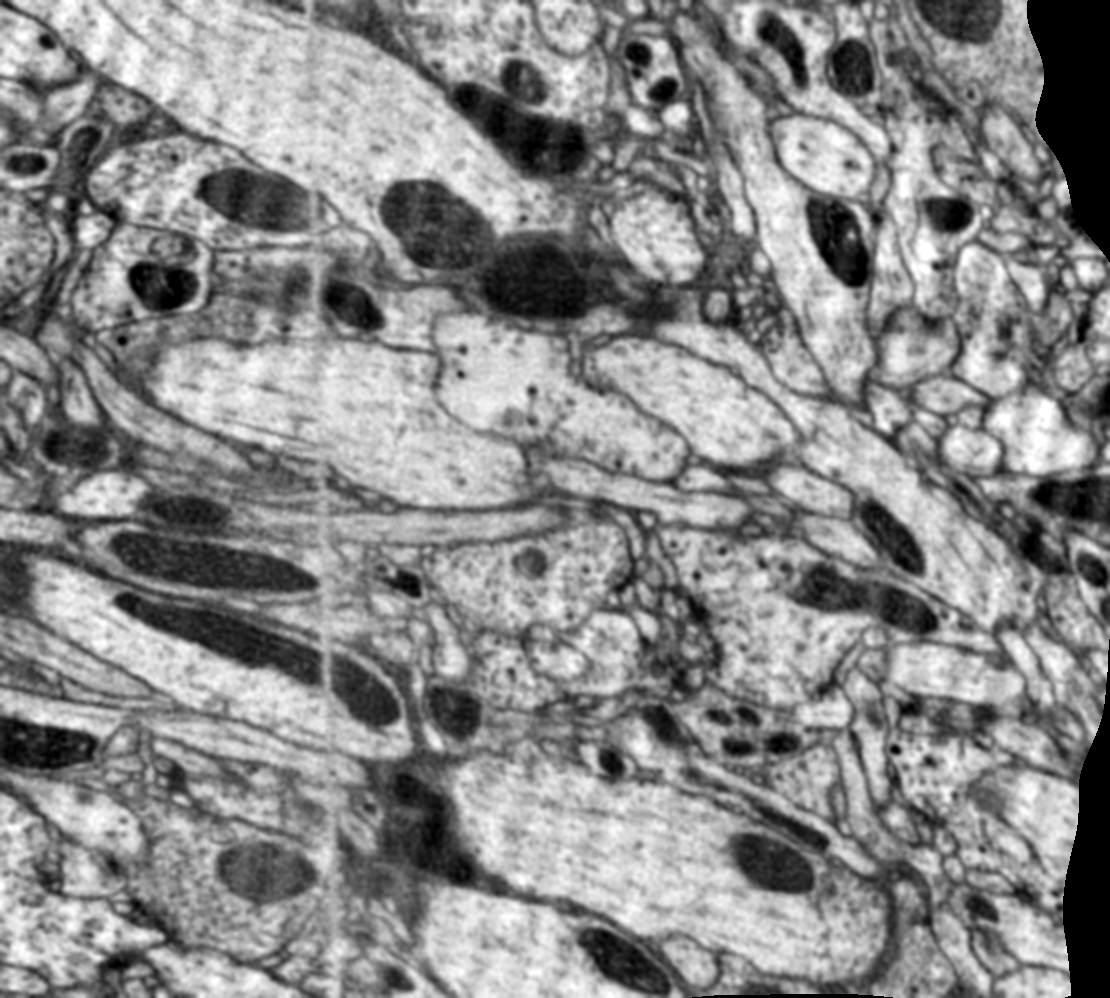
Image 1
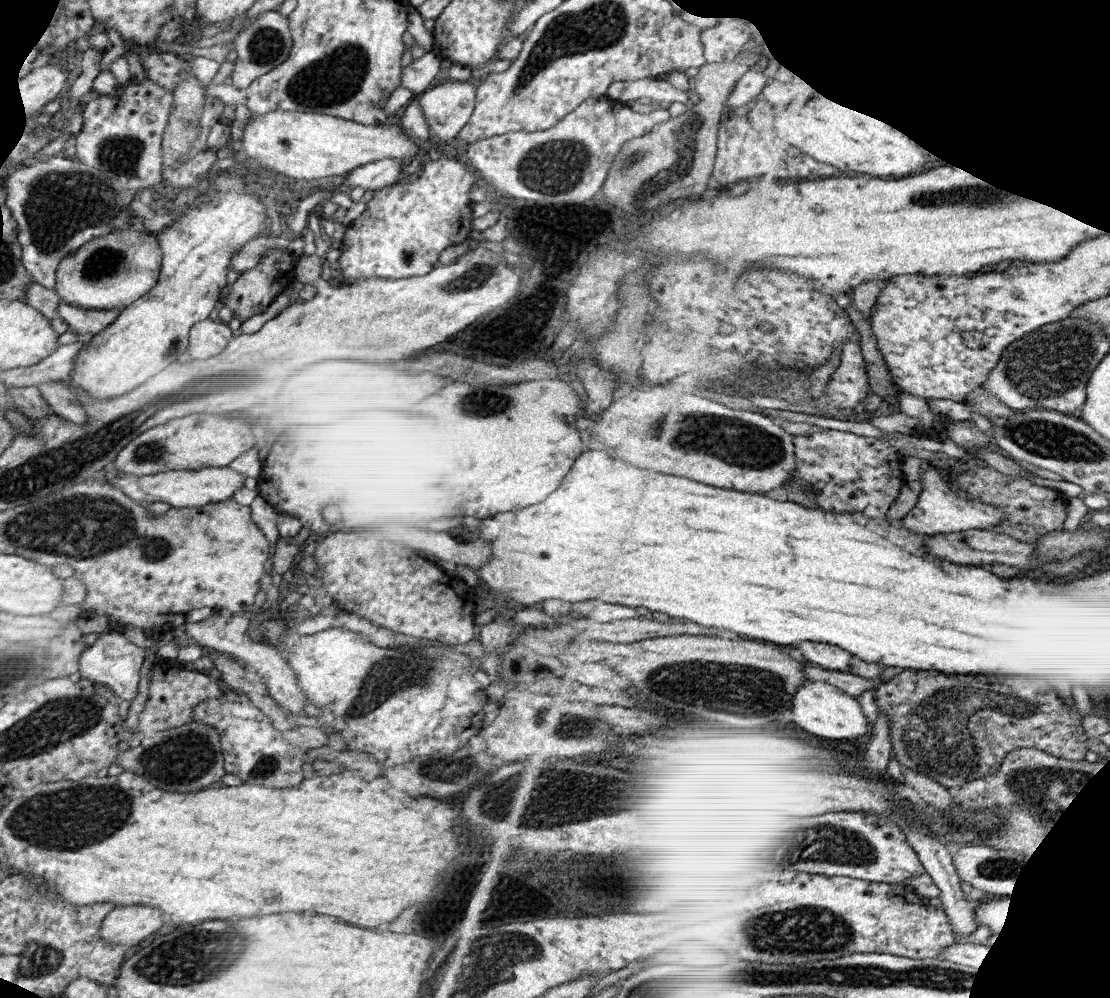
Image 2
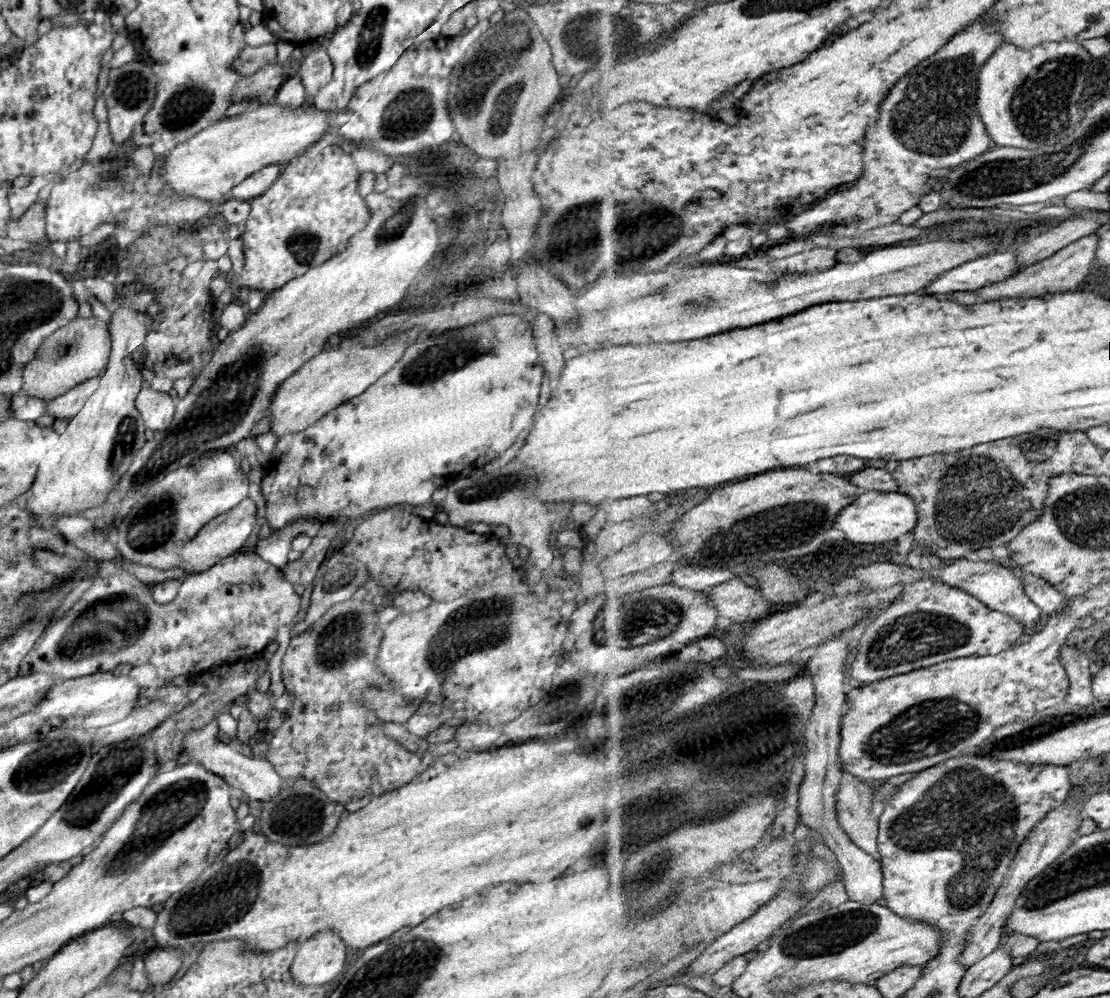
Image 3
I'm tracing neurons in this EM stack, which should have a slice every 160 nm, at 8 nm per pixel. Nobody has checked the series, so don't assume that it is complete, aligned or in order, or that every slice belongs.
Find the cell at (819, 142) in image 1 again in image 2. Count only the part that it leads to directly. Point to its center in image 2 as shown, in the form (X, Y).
(302, 145)

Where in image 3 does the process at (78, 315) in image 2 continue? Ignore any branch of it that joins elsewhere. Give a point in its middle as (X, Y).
(67, 406)

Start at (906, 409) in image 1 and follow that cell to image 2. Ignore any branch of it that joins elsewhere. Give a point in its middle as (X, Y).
(55, 366)

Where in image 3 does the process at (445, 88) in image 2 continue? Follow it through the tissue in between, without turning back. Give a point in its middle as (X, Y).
(315, 71)

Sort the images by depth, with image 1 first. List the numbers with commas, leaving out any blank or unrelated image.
1, 2, 3

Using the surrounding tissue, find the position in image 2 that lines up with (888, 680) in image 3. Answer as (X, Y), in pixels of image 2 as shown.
(788, 873)

